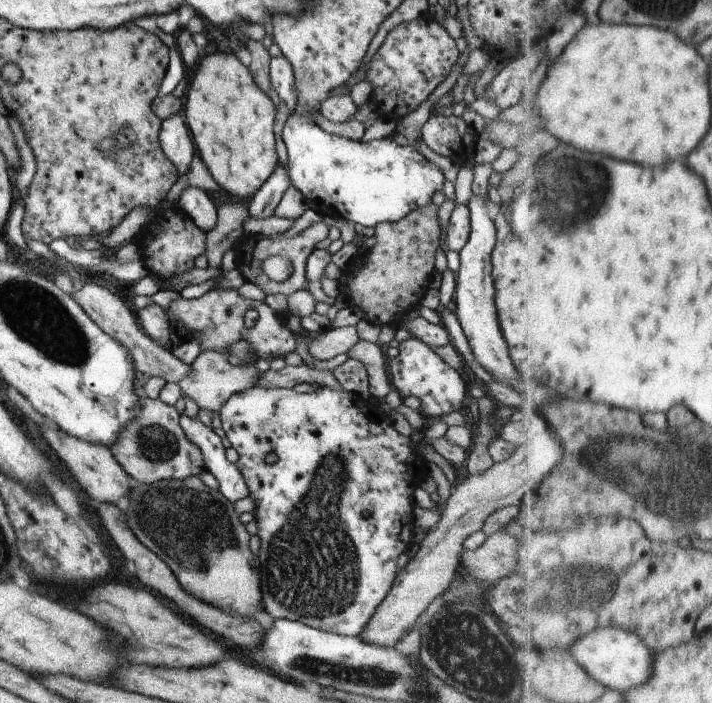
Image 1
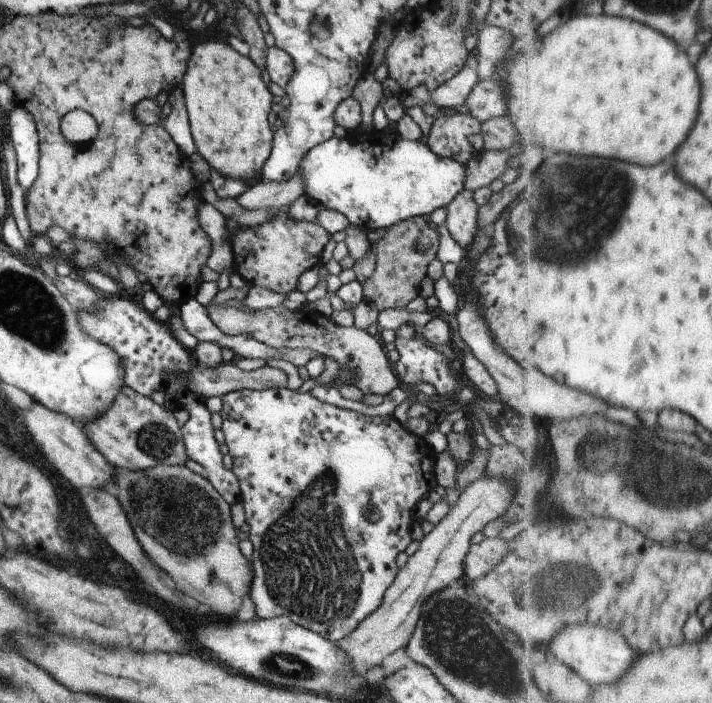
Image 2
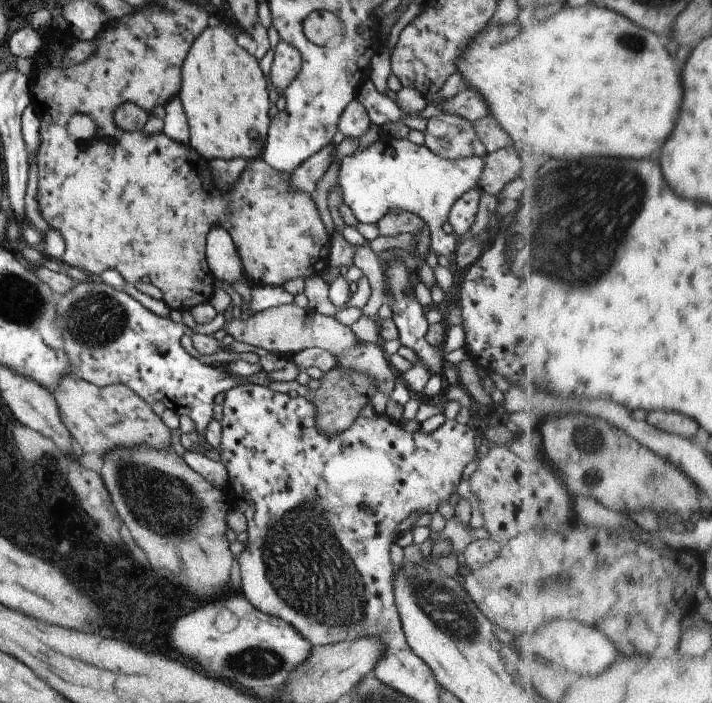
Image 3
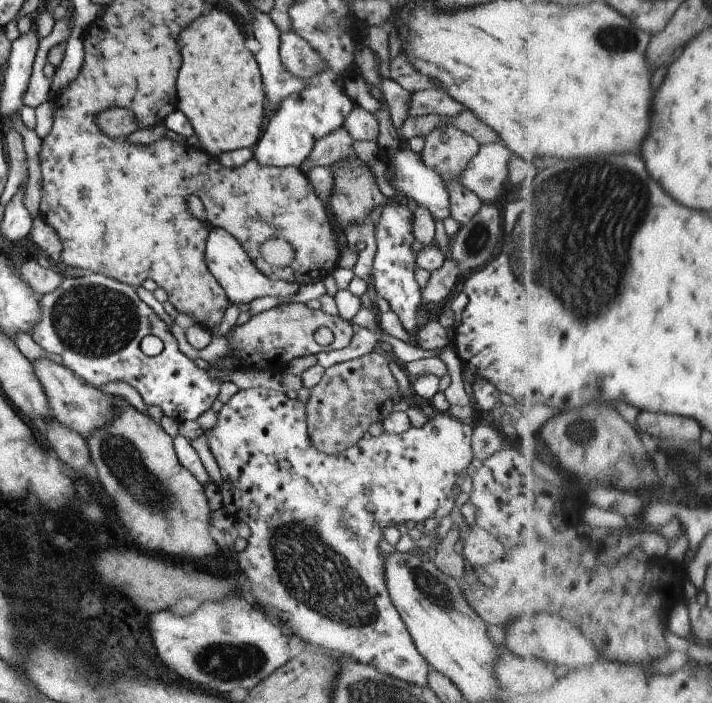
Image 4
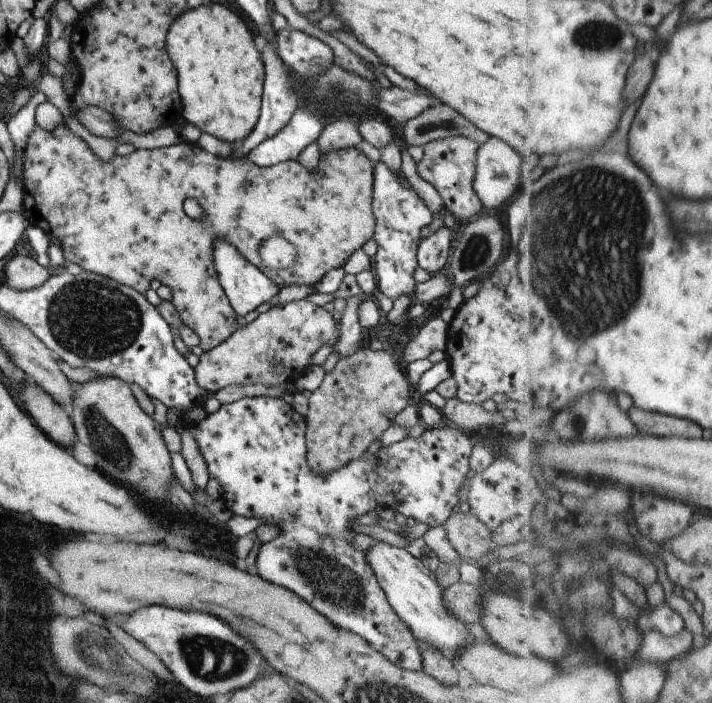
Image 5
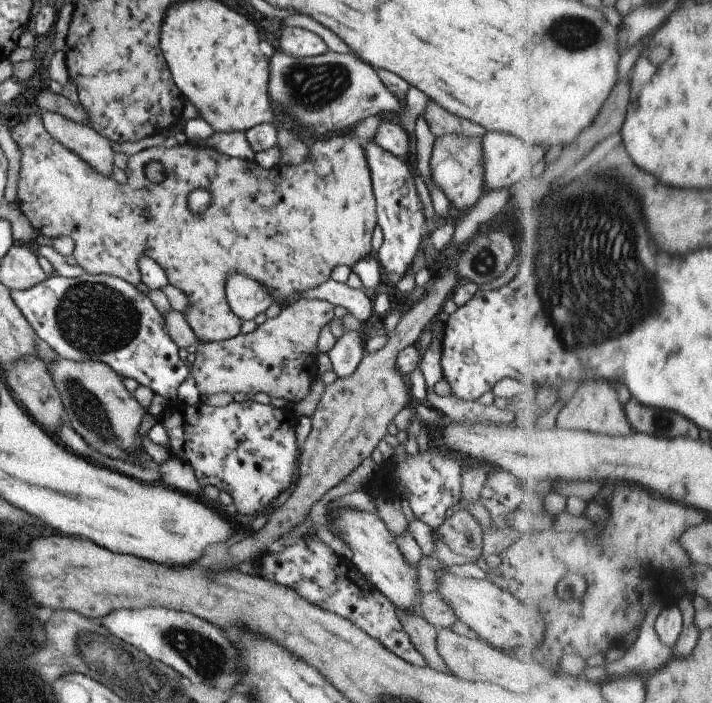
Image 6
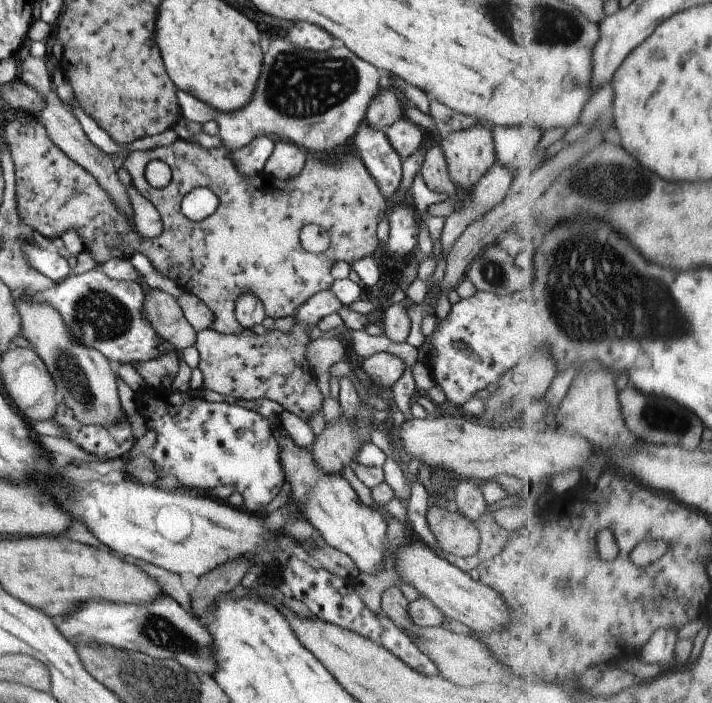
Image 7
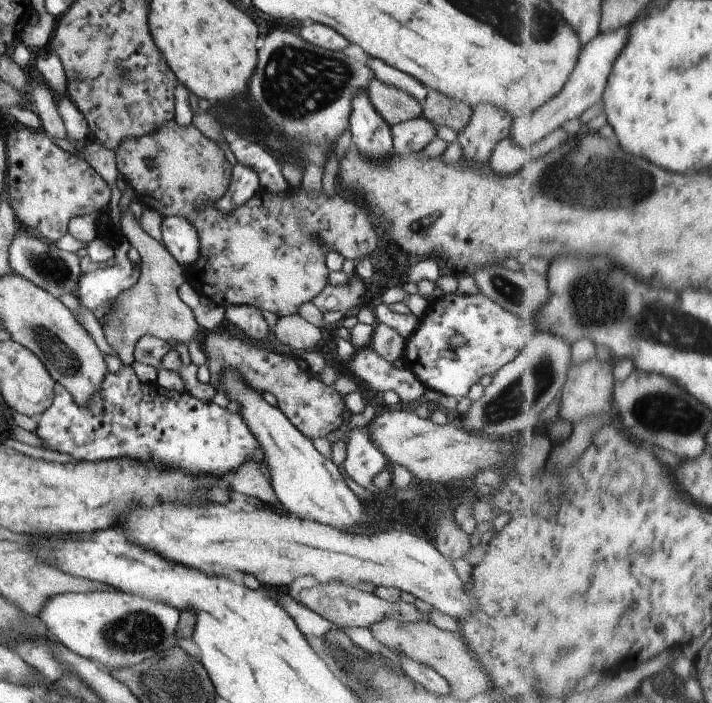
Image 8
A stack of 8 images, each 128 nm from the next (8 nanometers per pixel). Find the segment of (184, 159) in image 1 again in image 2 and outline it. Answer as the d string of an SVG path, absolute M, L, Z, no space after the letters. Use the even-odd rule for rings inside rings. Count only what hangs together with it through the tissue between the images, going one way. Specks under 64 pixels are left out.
M180 86L169 94L168 102L171 104L171 112L162 125L176 143L178 150L190 157L191 154L196 152L196 148L194 148L192 134L190 134L188 112L186 112L185 100L182 94Z

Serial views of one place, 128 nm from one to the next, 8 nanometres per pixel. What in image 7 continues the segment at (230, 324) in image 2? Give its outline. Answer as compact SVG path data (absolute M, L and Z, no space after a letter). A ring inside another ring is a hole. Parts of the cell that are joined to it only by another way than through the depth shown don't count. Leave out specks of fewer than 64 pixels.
M328 289L314 294L298 308L295 314L296 324L290 332L280 332L276 328L270 329L268 334L258 336L220 334L212 329L197 332L195 347L200 354L197 368L202 372L204 388L236 399L274 400L284 410L308 423L311 416L323 411L324 402L324 396L304 354L306 346L310 344L310 330L324 316L339 312L342 306L342 302Z

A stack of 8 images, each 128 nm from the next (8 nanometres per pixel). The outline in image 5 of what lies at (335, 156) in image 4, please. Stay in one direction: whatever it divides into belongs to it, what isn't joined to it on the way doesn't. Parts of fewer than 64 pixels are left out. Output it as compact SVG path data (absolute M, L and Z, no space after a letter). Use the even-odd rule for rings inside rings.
M338 120L325 126L322 134L318 137L319 152L328 154L328 152L336 152L342 148L356 148L362 142L362 134L360 134L360 124L356 120Z

